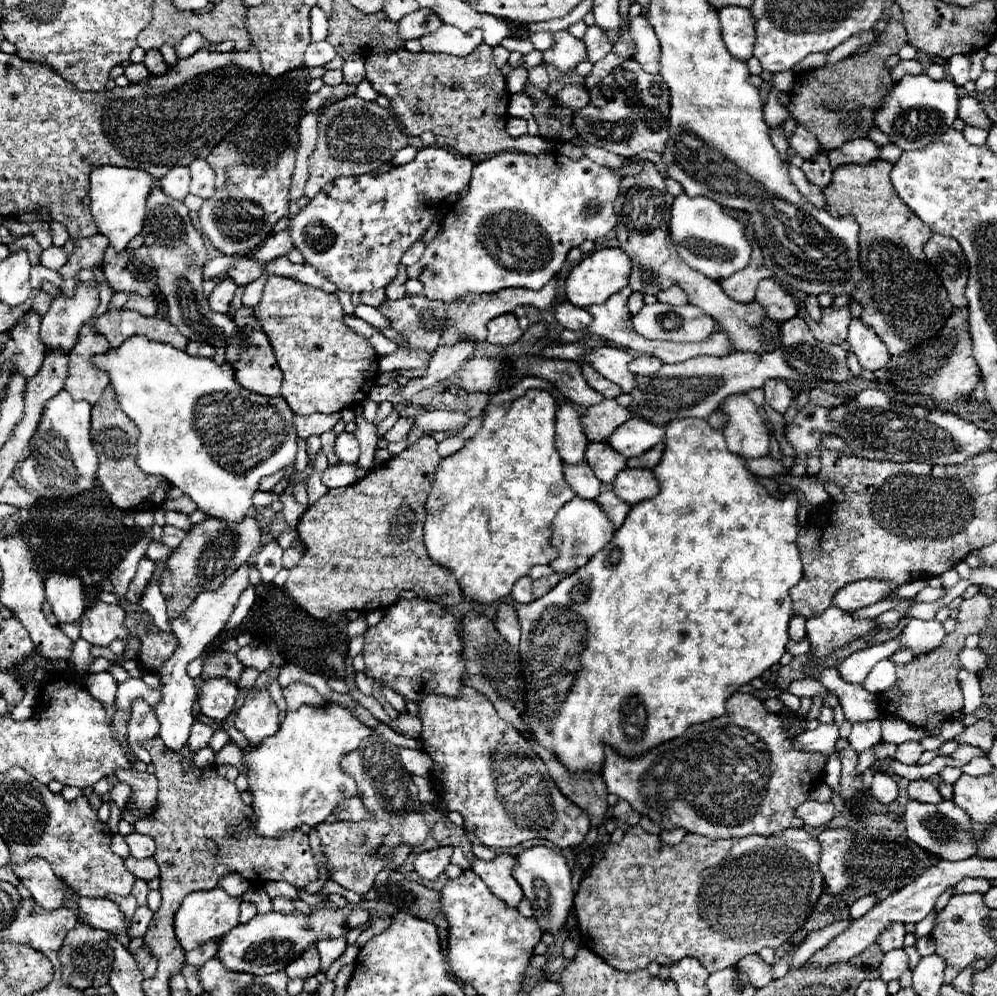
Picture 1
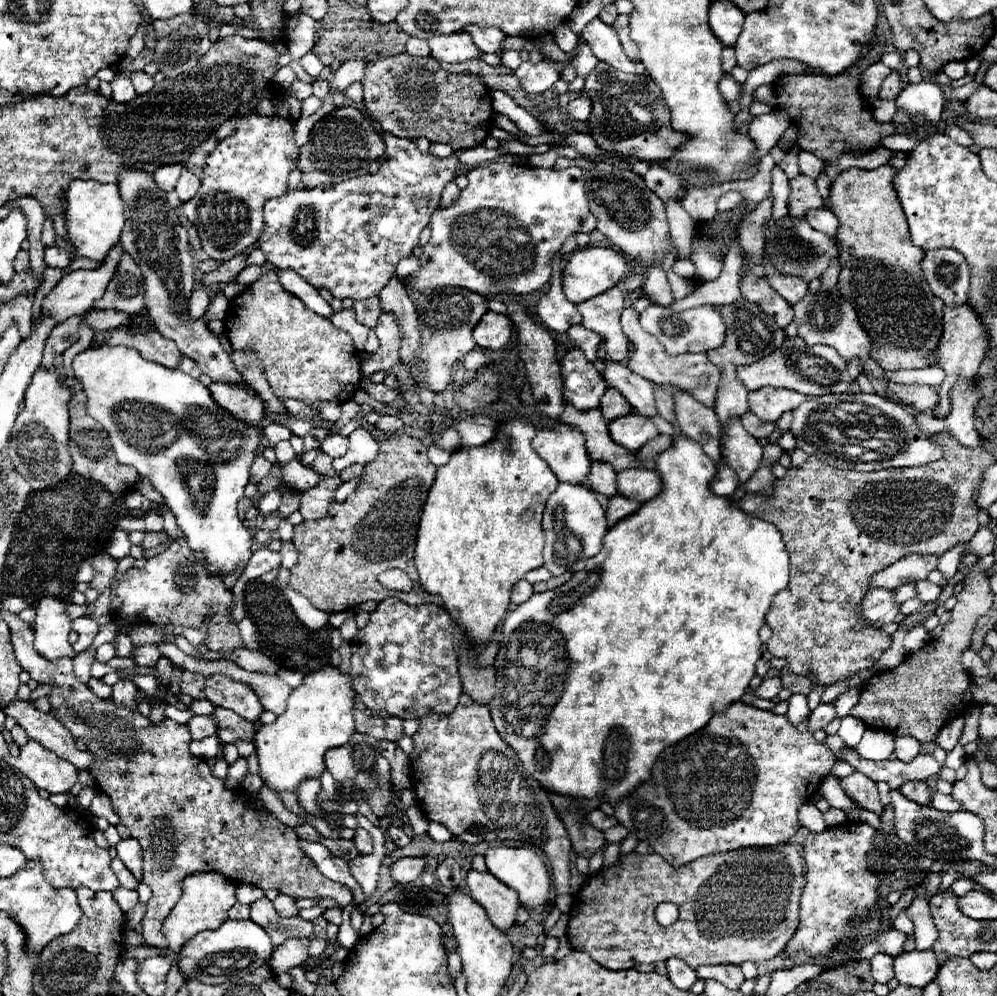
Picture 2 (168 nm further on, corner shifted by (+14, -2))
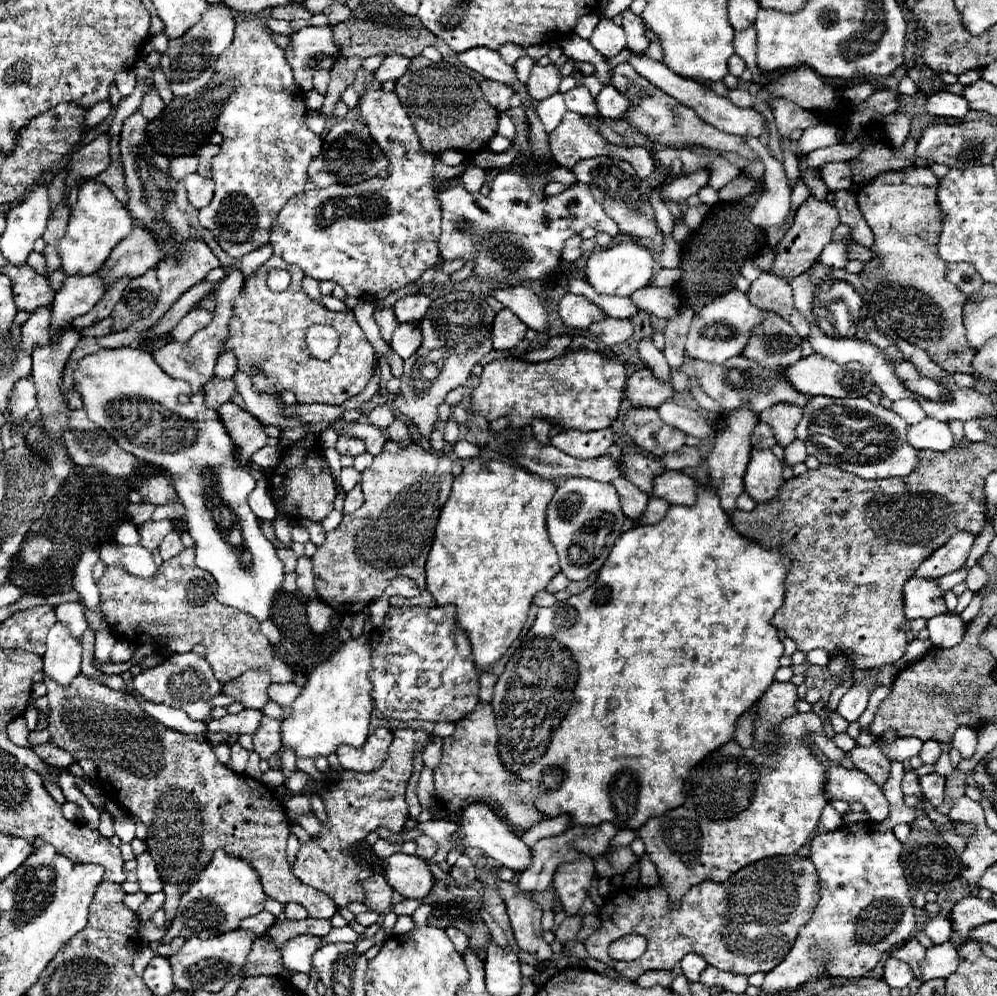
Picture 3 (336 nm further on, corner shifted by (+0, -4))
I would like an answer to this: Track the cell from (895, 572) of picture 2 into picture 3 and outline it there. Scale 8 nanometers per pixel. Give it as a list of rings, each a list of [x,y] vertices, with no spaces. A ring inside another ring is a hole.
[[[959,532],[949,538],[947,544],[943,544],[939,550],[935,550],[915,572],[919,578],[941,578],[953,570],[959,570],[971,552],[971,546],[975,542],[975,534]]]

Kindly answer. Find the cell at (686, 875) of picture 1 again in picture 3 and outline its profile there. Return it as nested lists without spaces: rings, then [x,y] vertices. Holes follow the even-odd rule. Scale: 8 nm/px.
[[[775,856],[753,862],[733,874],[729,882],[701,882],[693,886],[679,910],[669,906],[667,890],[659,884],[649,890],[617,890],[605,898],[601,928],[585,940],[591,958],[615,968],[621,976],[635,980],[647,970],[673,970],[689,952],[701,954],[711,966],[735,974],[751,976],[773,970],[791,950],[799,928],[813,916],[819,900],[819,882],[811,858]],[[627,934],[639,934],[647,940],[647,952],[633,960],[621,962],[607,954],[611,942]]]

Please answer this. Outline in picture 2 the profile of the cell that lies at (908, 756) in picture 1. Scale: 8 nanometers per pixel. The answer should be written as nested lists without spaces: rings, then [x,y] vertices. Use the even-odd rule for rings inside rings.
[[[897,736],[895,738],[895,756],[897,756],[897,760],[901,760],[901,762],[913,760],[919,752],[919,746],[921,744],[917,740],[913,740],[911,736]]]

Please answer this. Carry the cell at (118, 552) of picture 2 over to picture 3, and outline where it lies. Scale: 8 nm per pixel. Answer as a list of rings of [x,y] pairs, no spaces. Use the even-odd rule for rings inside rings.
[[[103,544],[99,552],[101,552],[101,560],[107,566],[119,566],[133,576],[151,578],[157,572],[157,564],[153,562],[151,552],[139,544],[133,544],[133,546]]]

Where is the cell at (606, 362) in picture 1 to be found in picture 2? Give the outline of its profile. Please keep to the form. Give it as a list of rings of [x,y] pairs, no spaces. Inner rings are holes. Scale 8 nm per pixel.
[[[607,362],[601,374],[607,386],[617,388],[621,396],[625,396],[625,400],[635,408],[635,412],[639,412],[641,416],[657,414],[653,398],[653,382],[629,372],[627,364],[617,362]]]

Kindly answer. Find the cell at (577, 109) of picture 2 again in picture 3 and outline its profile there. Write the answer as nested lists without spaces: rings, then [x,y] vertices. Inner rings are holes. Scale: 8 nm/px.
[[[605,86],[601,90],[601,94],[597,96],[597,108],[603,118],[611,118],[611,120],[623,118],[625,110],[629,110],[629,106],[631,106],[631,100],[623,92],[615,90],[613,86]]]

